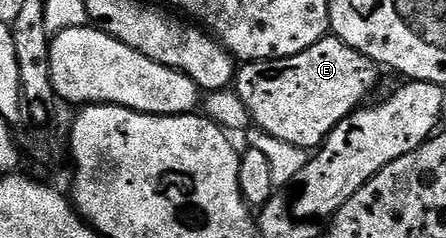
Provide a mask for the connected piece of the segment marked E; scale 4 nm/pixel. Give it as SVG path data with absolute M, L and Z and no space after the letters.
M325 37L294 57L243 64L236 72L234 90L251 111L252 122L259 130L295 147L316 149L343 119L347 119L367 100L364 98L375 89L380 74L381 68L373 59L358 53L358 49L346 45L341 39Z

